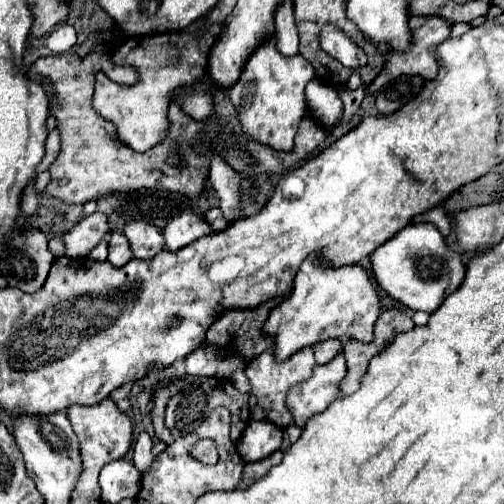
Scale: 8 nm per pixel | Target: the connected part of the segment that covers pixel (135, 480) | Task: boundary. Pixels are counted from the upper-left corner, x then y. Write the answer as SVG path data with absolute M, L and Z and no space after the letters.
M118 459L108 463L100 473L102 501L120 503L126 497L136 497L142 485L142 473L132 461Z

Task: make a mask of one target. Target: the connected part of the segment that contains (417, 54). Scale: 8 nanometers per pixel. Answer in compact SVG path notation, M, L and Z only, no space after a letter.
M412 15L410 17L410 29L412 29L412 47L406 53L388 53L388 63L382 71L382 75L376 79L378 87L380 81L388 81L390 73L394 77L398 75L422 75L426 79L434 79L438 75L438 63L434 57L436 47L450 37L452 25L446 19L440 19L438 15Z

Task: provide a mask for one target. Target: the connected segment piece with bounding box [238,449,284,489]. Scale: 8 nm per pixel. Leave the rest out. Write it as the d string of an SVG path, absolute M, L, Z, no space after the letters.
M278 449L278 451L274 451L274 453L272 453L270 457L266 457L266 459L246 463L246 467L244 467L244 475L242 475L242 479L240 479L238 489L246 489L246 487L250 487L254 481L258 481L260 477L264 477L274 465L278 465L278 463L282 461L282 457L284 457L284 451Z

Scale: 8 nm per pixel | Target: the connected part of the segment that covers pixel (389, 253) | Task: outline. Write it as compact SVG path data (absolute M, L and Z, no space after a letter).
M432 223L406 225L394 239L388 239L372 253L372 271L378 285L412 311L434 313L446 295L456 291L464 281L462 257L452 251L442 233Z

